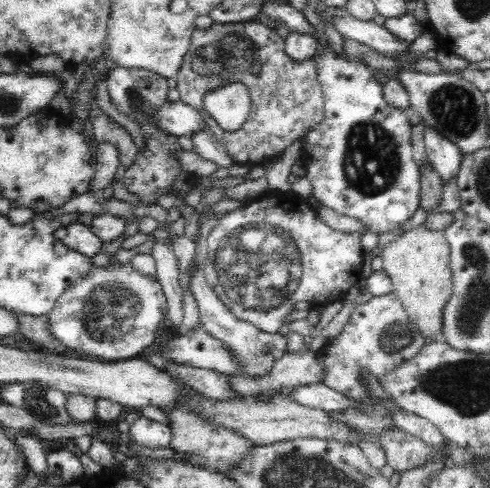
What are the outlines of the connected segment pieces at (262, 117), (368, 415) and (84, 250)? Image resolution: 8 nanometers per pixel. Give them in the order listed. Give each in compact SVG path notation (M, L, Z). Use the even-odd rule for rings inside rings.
M254 21L218 24L212 23L208 28L196 28L191 34L188 52L184 55L182 66L173 85L180 91L180 100L198 110L206 121L213 136L224 146L232 161L238 166L262 166L281 153L292 142L299 140L307 131L312 131L324 117L323 90L318 80L318 68L315 57L306 60L292 60L285 51L285 39L264 24ZM238 83L244 84L250 92L252 110L242 128L235 132L222 130L205 112L203 97L209 90Z
M390 293L372 297L368 302L356 305L340 333L328 339L326 345L323 344L318 351L318 363L323 368L320 382L352 401L350 408L328 412L326 415L330 421L342 423L350 431L354 431L356 440L349 444L358 445L374 468L381 469L387 464L385 450L379 445L379 436L396 426L393 412L372 398L368 375L380 382L382 377L388 376L388 372L394 372L403 362L414 358L425 343L420 331L410 323L400 300L394 293Z
M80 223L60 226L53 234L60 243L72 250L77 250L80 254L86 255L87 257L94 256L103 243L88 227Z

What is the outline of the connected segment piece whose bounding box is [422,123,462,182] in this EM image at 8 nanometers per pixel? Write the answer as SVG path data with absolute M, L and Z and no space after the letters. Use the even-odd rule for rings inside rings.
M423 123L423 126L425 130L422 141L424 141L430 163L434 165L434 171L440 175L443 182L446 182L452 176L457 176L461 168L460 148L444 136L440 137L438 130L428 127L426 123Z

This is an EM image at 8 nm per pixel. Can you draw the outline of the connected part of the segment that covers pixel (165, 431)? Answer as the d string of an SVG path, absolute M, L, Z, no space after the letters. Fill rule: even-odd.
M139 417L129 426L129 438L144 449L162 450L169 446L172 433L168 424Z

